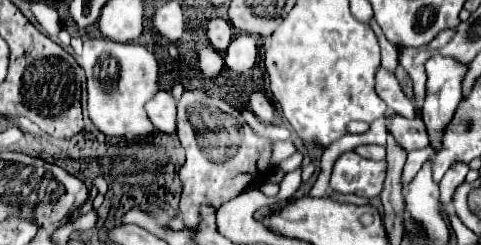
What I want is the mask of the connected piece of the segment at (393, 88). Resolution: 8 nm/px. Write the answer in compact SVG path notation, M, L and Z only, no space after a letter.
M378 67L378 71L376 71L376 93L388 105L388 109L392 109L404 117L416 117L412 99L408 99L404 95L396 75L384 67Z

